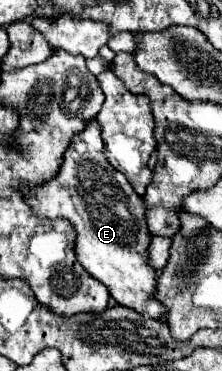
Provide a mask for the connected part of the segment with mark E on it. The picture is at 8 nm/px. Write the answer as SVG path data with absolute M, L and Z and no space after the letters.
M95 118L73 136L73 142L63 154L63 164L57 176L35 188L23 186L21 192L37 218L65 218L75 228L77 262L103 282L121 306L147 314L147 318L163 318L165 308L151 300L157 276L147 266L147 246L151 236L145 222L143 200L131 190L127 178L113 170L105 158L101 126Z

